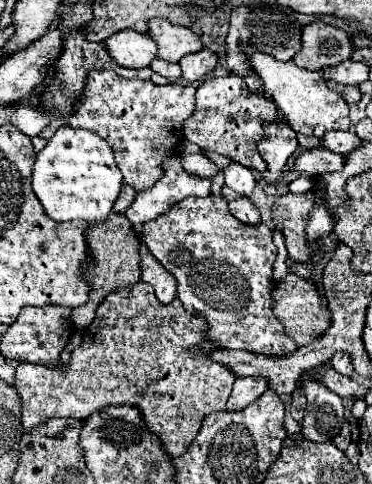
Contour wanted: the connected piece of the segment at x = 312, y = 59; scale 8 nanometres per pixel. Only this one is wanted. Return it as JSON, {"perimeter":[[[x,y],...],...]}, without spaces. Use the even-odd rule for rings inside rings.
{"perimeter":[[[317,20],[303,28],[301,52],[293,56],[293,62],[307,70],[321,70],[349,60],[353,50],[349,32]]]}

